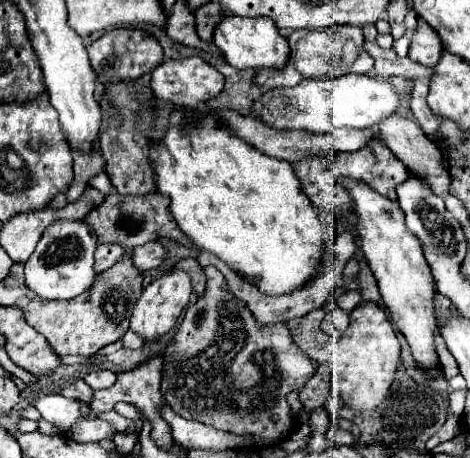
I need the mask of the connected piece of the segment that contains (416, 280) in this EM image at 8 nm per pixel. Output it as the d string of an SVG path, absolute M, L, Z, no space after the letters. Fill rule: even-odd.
M345 181L345 189L355 201L355 227L359 233L359 247L379 283L379 291L389 309L391 321L405 335L417 367L425 373L431 373L439 367L439 357L435 349L435 333L439 331L439 323L433 305L435 281L423 257L421 243L405 227L405 217L397 203L377 191L371 191L365 183L359 181Z

